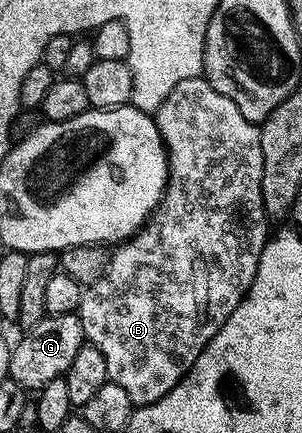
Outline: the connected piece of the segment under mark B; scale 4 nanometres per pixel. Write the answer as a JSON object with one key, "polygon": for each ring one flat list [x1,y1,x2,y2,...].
{"polygon":[[202,76,180,80,180,84,176,84,176,88,172,88,172,92,168,92,168,96,160,104,156,111,156,121,162,143,166,146,166,164,169,170,166,177,166,190,163,191,158,206,142,227,111,253,106,275,96,284,83,289,82,302,76,311,82,325,83,339,89,345,100,348,100,356,104,356,104,368,108,381,112,384,120,384,120,388,124,388,128,400,135,407,150,406,156,400,160,400,186,375,187,370,200,356,200,352,213,340,216,332,228,320,230,313,241,304,246,289,250,287,256,276,258,258,262,254,262,248,266,245,268,237,268,229,266,230,268,215,262,207,264,152,260,148,261,129,255,123,249,122,240,112,240,108,236,108,236,104,228,100,228,96,216,92,216,88,212,88]]}

